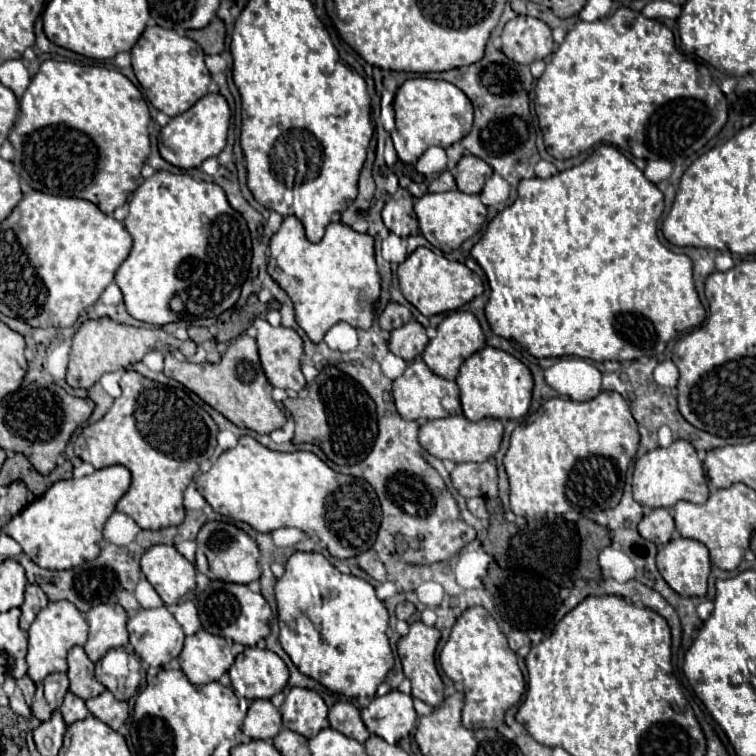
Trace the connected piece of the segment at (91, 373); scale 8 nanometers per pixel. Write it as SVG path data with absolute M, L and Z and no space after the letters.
M111 318L87 320L81 324L77 334L73 336L73 350L67 368L67 384L71 388L91 388L105 372L117 372L135 362L141 362L143 356L155 348L171 346L177 348L181 342L161 328L137 328L113 322Z

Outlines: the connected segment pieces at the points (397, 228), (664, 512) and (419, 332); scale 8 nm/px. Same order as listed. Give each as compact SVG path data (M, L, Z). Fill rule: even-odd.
M399 188L391 196L391 200L383 208L383 222L391 232L395 232L401 238L409 236L413 230L419 230L417 216L413 212L413 196L409 194L409 190Z
M655 508L639 522L639 534L645 540L655 542L657 546L665 546L671 540L673 532L675 532L675 522L667 508Z
M411 320L409 324L395 328L391 332L389 350L393 354L397 354L399 358L403 358L405 362L411 362L415 356L423 354L427 342L429 342L429 338L425 334L425 328L417 320Z

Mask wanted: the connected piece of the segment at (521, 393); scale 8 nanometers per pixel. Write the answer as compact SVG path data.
M485 346L465 360L461 372L457 376L457 386L461 392L461 406L469 420L481 418L521 418L529 412L531 392L533 392L533 376L531 370L519 362L515 356Z

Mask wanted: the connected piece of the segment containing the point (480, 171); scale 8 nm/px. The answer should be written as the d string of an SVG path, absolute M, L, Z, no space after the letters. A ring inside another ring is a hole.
M465 154L459 164L457 164L457 172L455 172L455 180L457 180L457 188L465 194L479 194L483 190L483 184L487 182L487 178L491 178L493 168L473 156L473 154Z

